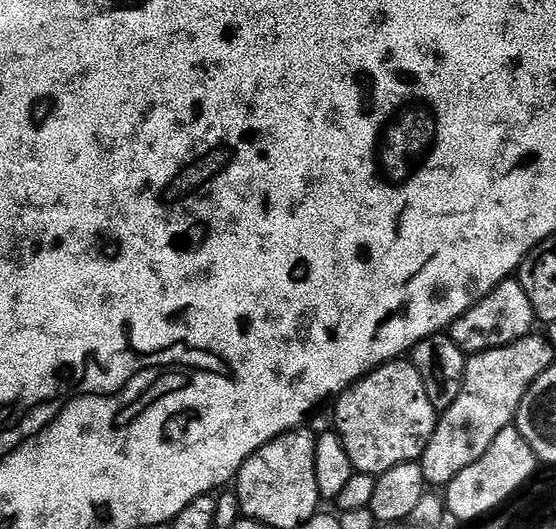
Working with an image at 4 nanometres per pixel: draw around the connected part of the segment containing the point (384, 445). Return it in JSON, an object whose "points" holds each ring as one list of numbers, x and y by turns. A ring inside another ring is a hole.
{"points":[[393,360,369,369,335,399,334,430,357,471,367,471,379,462,379,469,386,471,400,462,414,462,421,457,438,419,438,409,428,389,415,364]]}

